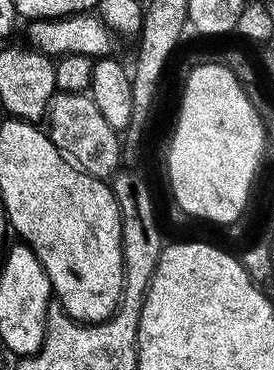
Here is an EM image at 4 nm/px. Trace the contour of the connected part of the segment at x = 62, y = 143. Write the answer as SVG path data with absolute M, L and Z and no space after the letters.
M56 91L47 107L45 131L59 153L85 174L96 176L98 180L107 180L116 175L120 167L120 133L105 122L101 110L97 110L97 102L93 102L87 92Z

